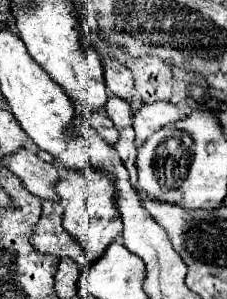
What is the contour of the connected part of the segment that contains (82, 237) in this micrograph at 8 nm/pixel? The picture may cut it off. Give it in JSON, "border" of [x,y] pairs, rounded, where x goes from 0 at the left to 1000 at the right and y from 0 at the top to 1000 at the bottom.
{"border":[[[273,559],[264,605],[238,639],[264,659],[264,686],[282,692],[282,766],[352,806],[370,846],[396,880],[414,880],[458,833],[502,806],[537,773],[520,692],[511,692],[511,599],[476,572],[317,572]]]}

